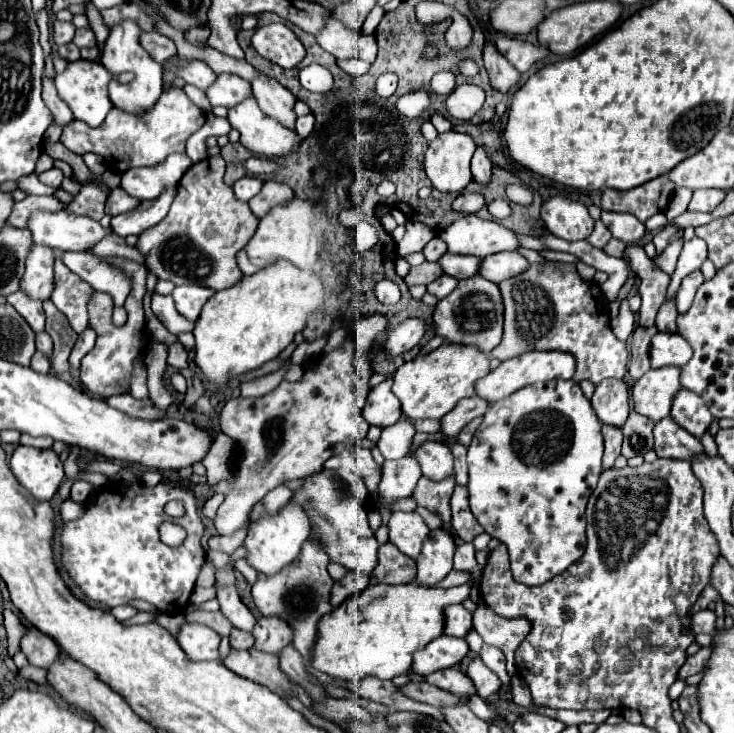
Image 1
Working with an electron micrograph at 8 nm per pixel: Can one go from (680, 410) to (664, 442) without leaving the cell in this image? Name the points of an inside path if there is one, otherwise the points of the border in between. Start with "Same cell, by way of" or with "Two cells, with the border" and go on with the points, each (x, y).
Two cells, with the border (670, 415), (679, 426), (682, 426), (687, 432), (700, 439)

